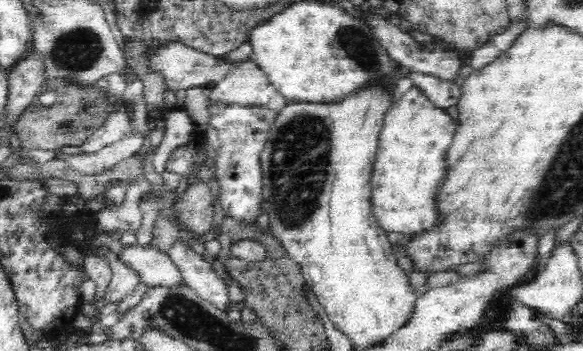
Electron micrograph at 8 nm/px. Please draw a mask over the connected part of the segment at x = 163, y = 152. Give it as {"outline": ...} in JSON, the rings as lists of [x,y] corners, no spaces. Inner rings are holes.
{"outline":[[[178,108],[162,110],[163,139],[153,157],[154,170],[158,173],[165,171],[166,162],[177,148],[186,146],[194,133],[194,124],[187,112]]]}

